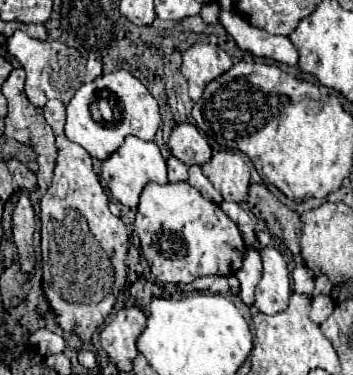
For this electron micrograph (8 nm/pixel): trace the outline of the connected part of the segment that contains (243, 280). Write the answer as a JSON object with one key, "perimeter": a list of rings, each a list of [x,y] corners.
{"perimeter":[[[252,246],[248,248],[244,264],[236,272],[236,276],[240,280],[240,300],[244,304],[252,306],[254,304],[254,288],[258,286],[260,276],[262,276],[262,260],[260,260],[260,254],[256,248],[252,248]]]}

